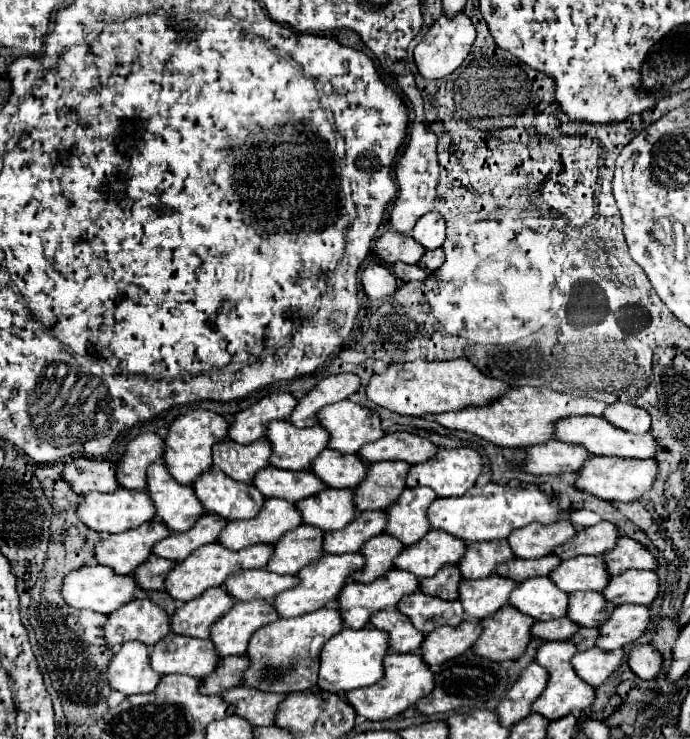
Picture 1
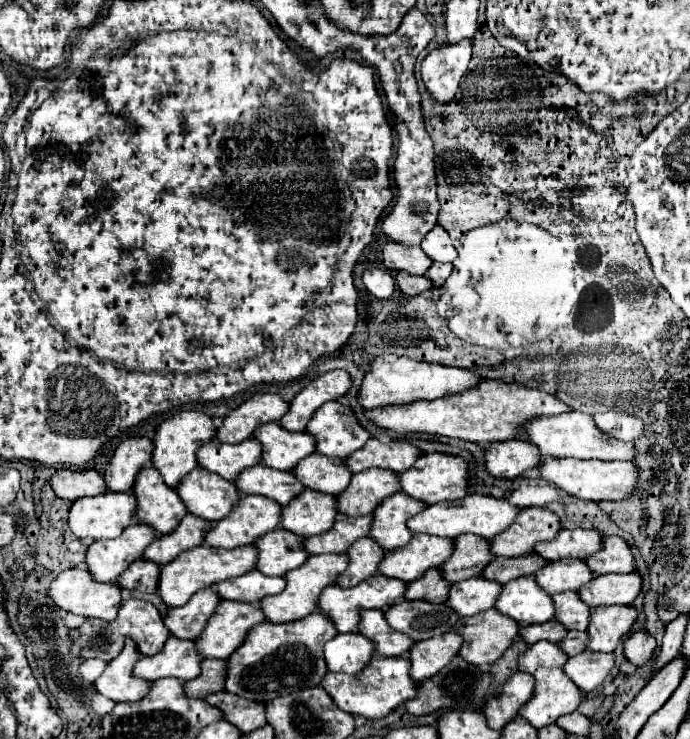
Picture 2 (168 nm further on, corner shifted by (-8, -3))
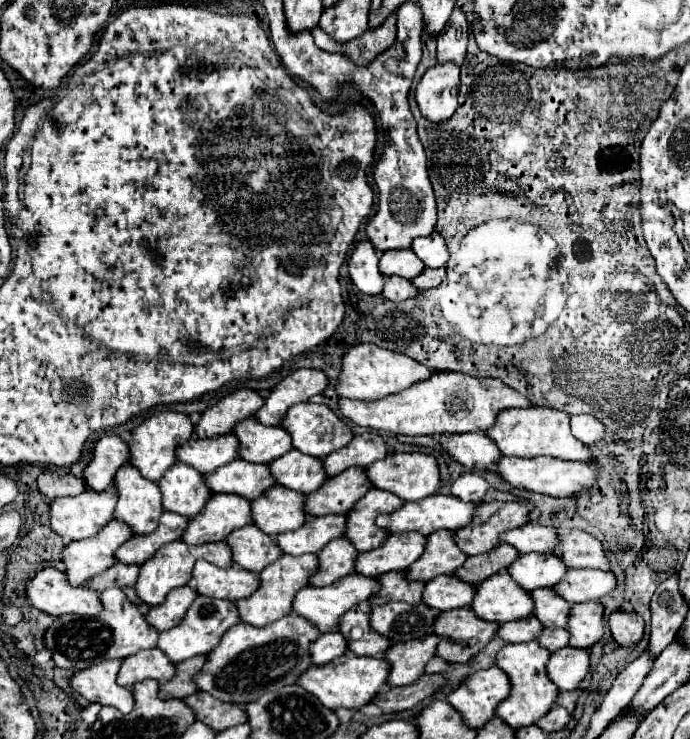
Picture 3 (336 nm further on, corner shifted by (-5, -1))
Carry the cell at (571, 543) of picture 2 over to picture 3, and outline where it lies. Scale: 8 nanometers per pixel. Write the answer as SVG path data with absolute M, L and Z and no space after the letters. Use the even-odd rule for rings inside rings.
M527 523L501 535L501 541L513 545L519 553L553 553L559 543L559 529Z

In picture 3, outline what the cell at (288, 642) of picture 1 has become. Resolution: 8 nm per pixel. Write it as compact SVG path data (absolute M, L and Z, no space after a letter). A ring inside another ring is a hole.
M291 613L265 627L253 627L249 623L237 623L231 627L221 643L207 655L205 667L195 677L199 689L213 697L237 705L251 703L265 691L275 691L297 683L301 673L313 665L309 645L321 635L321 631L305 617Z

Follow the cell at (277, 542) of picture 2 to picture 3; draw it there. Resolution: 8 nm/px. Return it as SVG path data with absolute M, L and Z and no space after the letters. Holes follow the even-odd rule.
M245 525L233 531L233 535L227 537L227 545L233 551L233 561L253 573L263 571L283 555L277 541L263 533L257 525Z

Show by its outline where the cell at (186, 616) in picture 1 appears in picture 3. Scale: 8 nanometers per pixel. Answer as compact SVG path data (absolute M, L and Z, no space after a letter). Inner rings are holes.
M177 587L173 591L169 591L167 599L163 605L153 607L147 613L147 621L157 629L157 631L167 631L177 627L177 623L181 623L181 619L185 617L185 611L191 607L193 599L197 597L197 591L193 591L191 587Z

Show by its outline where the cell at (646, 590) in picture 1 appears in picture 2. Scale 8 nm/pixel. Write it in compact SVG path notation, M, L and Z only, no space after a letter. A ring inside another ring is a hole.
M638 573L632 575L596 575L588 585L584 585L578 595L580 599L590 605L630 605L636 595L640 593L642 579Z

